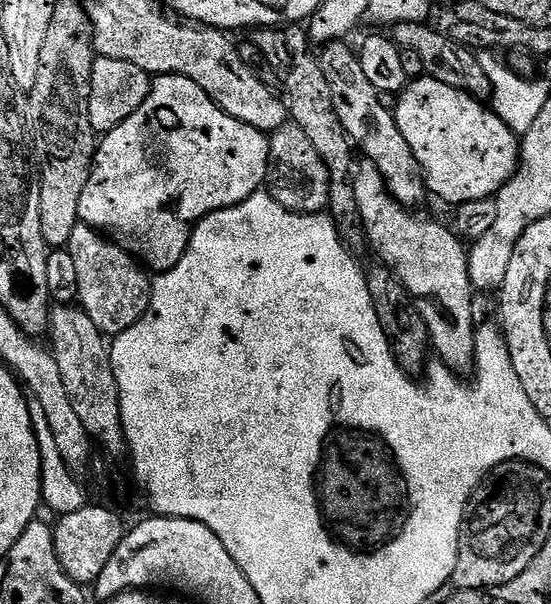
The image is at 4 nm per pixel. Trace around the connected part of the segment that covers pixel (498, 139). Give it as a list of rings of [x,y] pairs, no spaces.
[[[422,78],[410,80],[398,96],[399,104],[394,104],[393,110],[397,129],[401,129],[405,141],[409,141],[409,149],[413,149],[421,165],[428,192],[452,205],[481,201],[498,195],[519,168],[520,136],[509,125],[505,125],[486,102],[433,78],[428,78],[427,83],[423,82]]]

